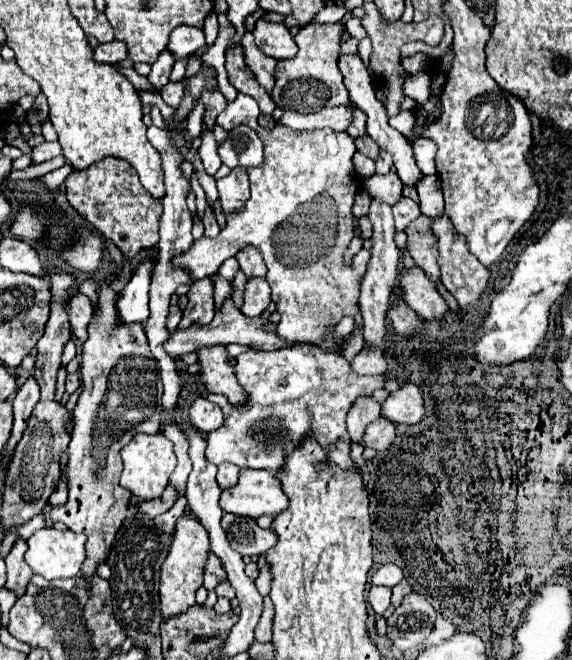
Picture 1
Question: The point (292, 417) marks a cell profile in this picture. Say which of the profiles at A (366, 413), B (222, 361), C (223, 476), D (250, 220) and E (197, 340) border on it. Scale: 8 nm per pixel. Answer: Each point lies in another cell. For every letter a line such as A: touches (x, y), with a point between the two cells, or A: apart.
A: touches (347, 415)
B: touches (240, 387)
C: touches (230, 463)
D: touches (320, 347)
E: touches (272, 348)

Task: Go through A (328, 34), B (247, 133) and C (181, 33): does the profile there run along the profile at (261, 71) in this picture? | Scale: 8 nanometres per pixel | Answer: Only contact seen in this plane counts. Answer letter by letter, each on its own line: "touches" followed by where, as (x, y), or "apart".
A: touches (273, 78)
B: apart
C: apart

